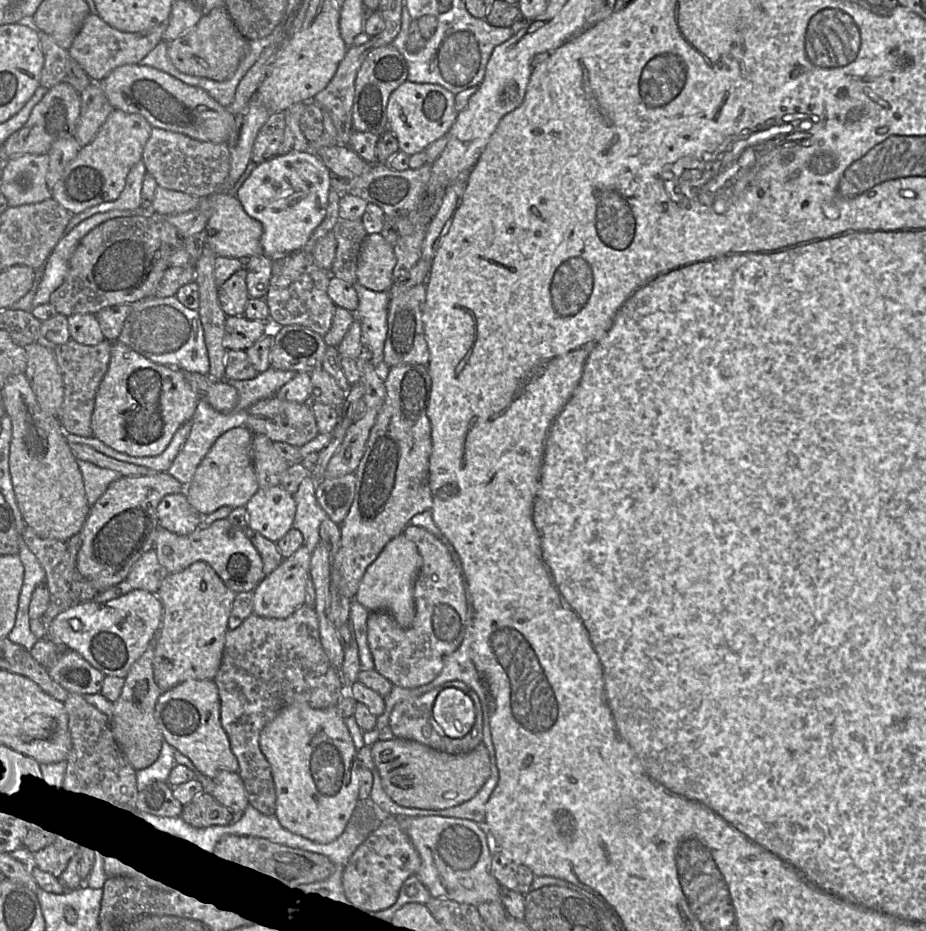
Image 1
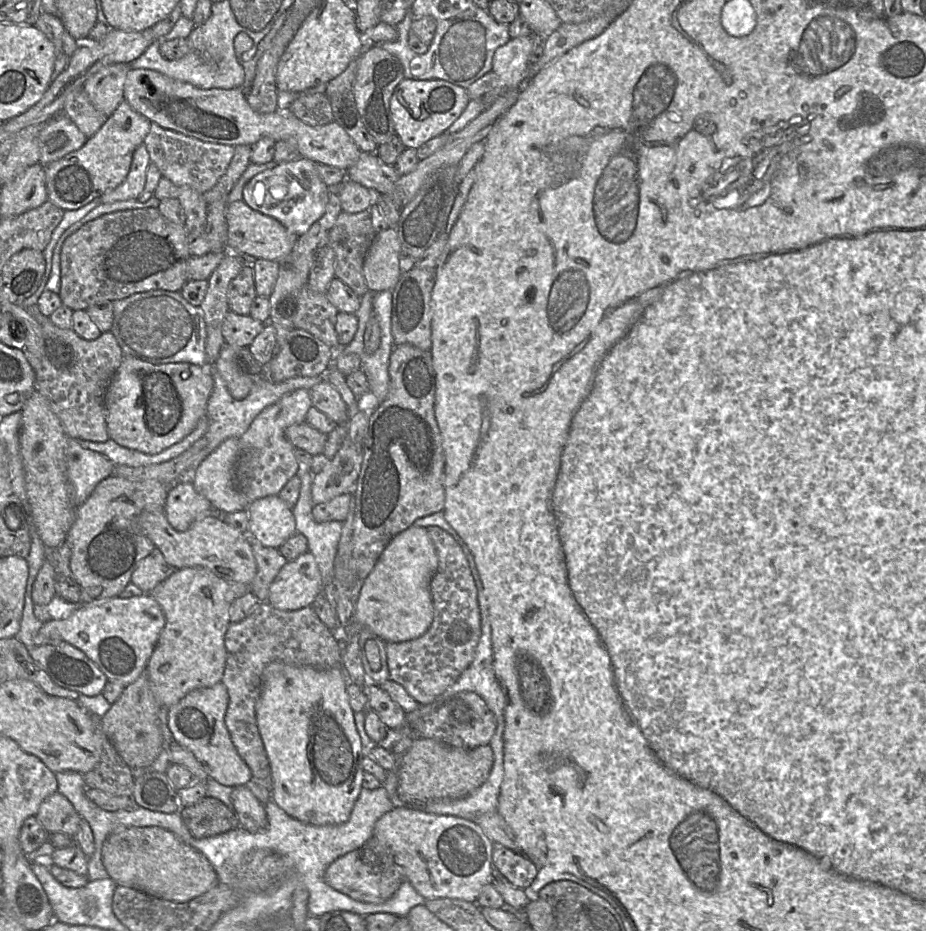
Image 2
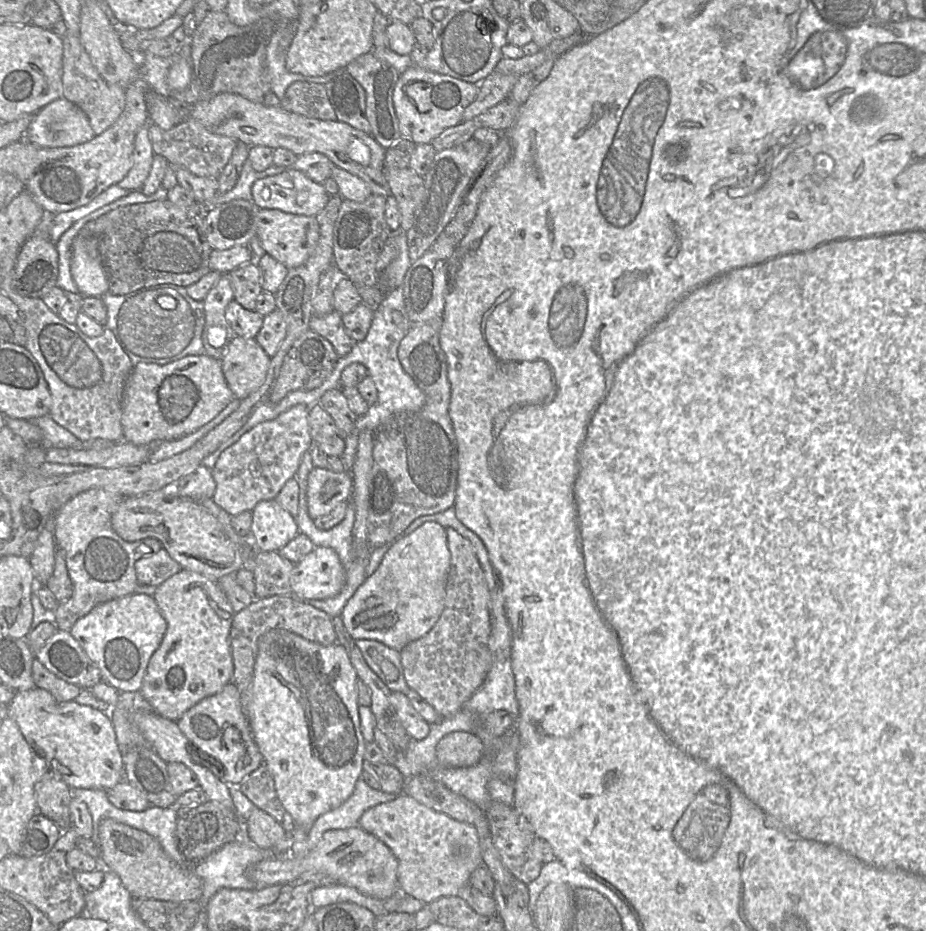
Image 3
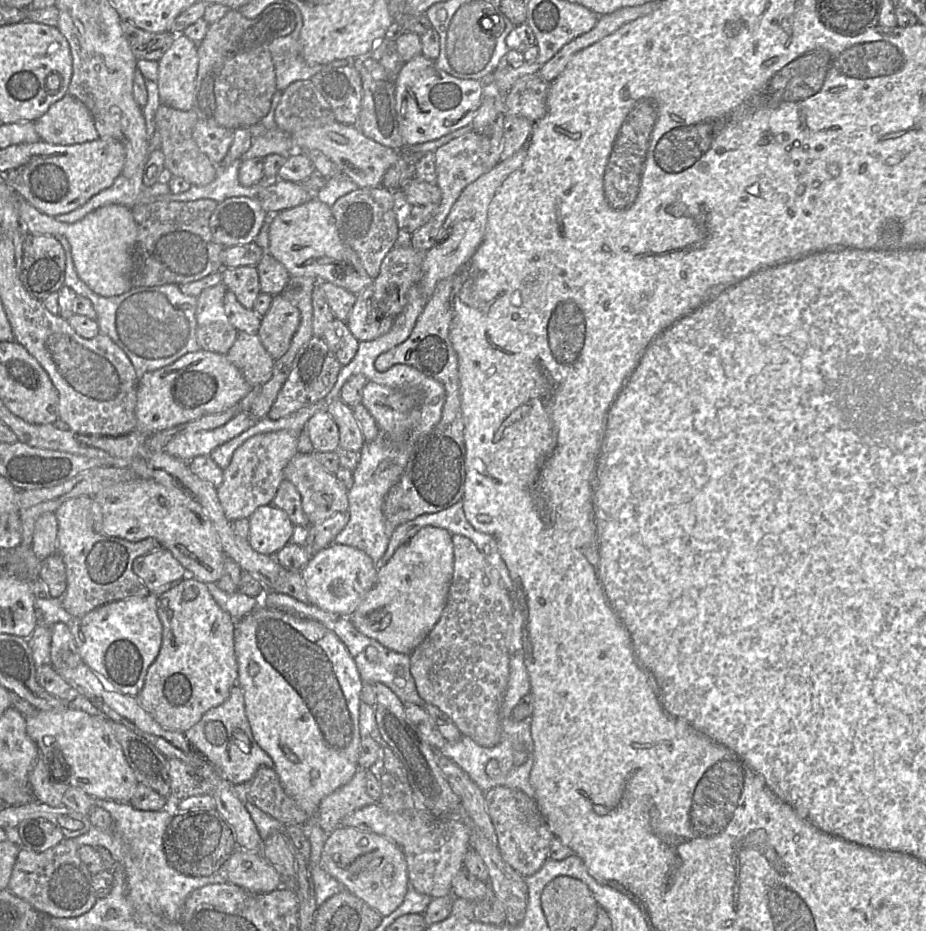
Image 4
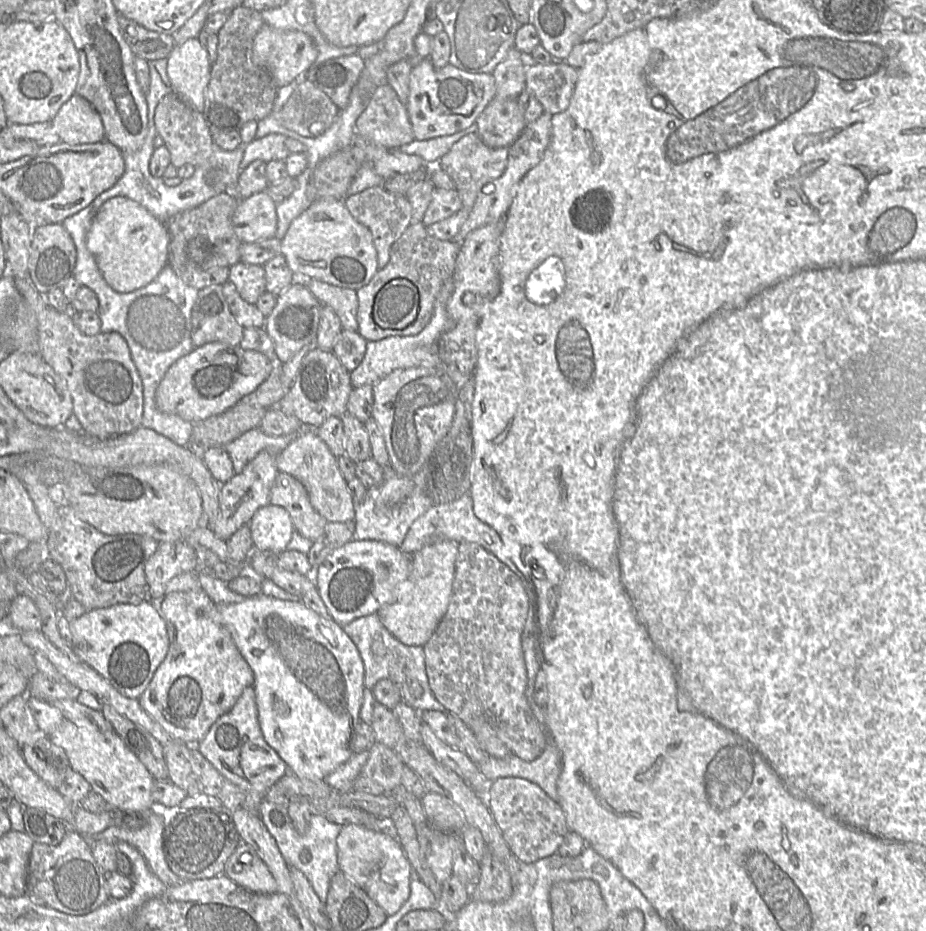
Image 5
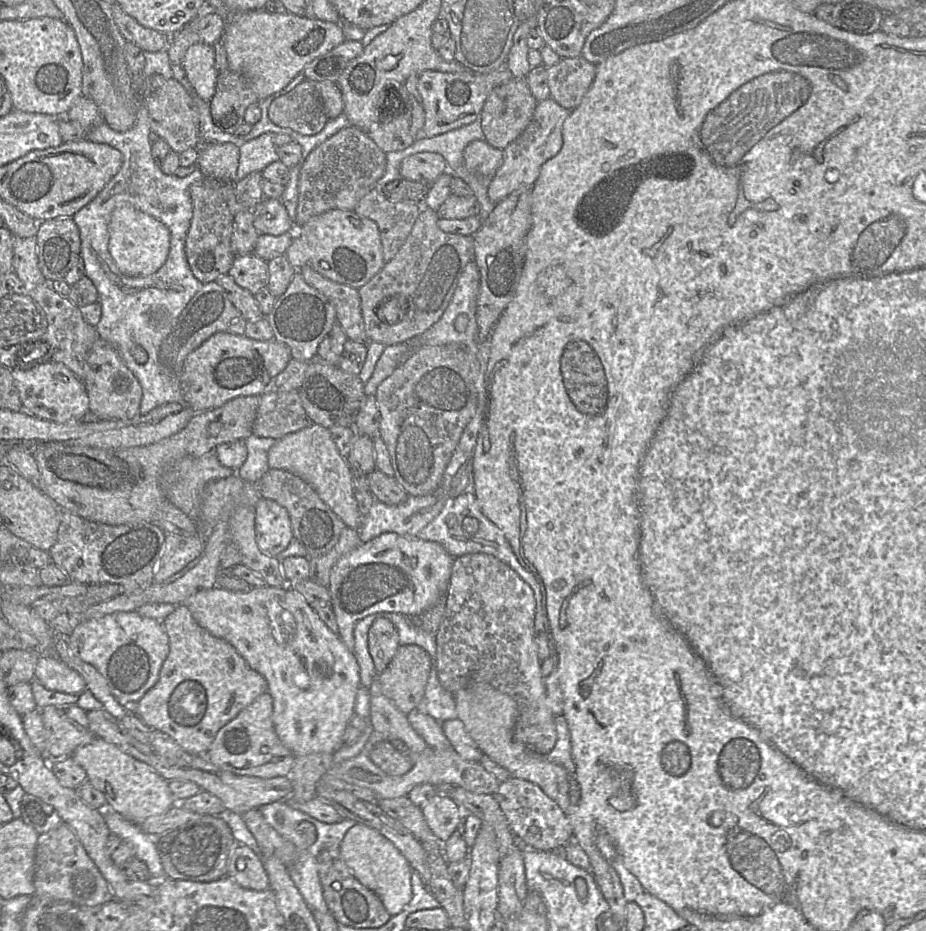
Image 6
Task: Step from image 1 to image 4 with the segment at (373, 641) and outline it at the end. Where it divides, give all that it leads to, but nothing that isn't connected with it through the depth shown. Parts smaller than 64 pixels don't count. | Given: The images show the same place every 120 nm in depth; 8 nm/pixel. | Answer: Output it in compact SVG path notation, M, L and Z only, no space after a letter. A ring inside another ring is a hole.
M452 535L454 570L446 606L443 613L424 639L410 654L410 673L419 696L448 715L463 736L470 737L481 746L497 745L502 736L500 708L510 673L511 624L514 603L511 593L483 553L467 537Z

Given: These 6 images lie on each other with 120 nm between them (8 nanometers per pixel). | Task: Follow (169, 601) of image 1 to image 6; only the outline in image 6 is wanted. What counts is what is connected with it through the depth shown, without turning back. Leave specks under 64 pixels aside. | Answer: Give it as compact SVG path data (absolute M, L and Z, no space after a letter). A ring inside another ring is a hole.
M185 604L176 605L174 611L161 622L168 635L169 654L163 662L157 683L134 705L134 713L151 729L156 729L170 735L185 751L192 754L206 755L218 731L249 706L258 696L268 691L267 681L260 673L249 666L246 660L229 642L212 635L209 631L201 627Z

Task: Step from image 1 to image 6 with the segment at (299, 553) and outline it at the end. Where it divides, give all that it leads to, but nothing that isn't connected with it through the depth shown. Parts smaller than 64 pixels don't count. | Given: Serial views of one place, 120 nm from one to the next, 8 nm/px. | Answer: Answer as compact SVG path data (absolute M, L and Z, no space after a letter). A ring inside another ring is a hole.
M383 533L341 557L331 571L328 590L343 644L354 654L354 626L368 615L396 612L416 617L443 600L453 561L437 542L396 533Z

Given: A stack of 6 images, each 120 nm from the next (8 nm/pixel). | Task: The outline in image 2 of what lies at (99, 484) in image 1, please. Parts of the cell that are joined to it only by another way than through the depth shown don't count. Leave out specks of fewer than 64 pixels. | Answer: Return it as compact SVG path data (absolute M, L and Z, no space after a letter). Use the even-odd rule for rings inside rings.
M68 438L65 453L67 477L77 507L99 482L113 475L116 466L101 454L83 448L74 438Z

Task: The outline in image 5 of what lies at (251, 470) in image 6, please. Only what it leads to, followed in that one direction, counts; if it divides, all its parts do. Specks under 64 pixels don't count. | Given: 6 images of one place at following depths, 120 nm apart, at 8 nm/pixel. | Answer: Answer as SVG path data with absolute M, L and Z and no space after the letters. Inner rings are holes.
M259 427L253 428L242 434L239 438L224 445L229 454L234 473L240 473L260 451L266 450L278 454L299 434L286 434L281 436L269 436Z

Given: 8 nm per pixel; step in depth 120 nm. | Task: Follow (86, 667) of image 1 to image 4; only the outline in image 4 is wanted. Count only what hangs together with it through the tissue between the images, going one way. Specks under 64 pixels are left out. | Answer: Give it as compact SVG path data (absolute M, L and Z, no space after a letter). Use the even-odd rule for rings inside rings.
M60 622L51 626L49 664L59 671L75 668L82 662L70 625Z

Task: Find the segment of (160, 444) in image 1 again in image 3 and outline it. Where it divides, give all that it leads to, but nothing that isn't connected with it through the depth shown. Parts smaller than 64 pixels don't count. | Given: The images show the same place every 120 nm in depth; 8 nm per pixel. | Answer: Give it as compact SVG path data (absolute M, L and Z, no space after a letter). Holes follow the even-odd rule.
M206 354L188 355L165 365L138 363L133 366L123 392L123 440L147 445L179 439L207 424L234 398L220 360Z

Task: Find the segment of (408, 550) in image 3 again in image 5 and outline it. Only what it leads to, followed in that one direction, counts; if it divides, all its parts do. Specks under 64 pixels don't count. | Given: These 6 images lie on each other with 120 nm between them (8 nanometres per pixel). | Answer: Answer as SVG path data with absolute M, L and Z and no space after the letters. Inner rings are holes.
M436 540L413 553L410 573L407 579L397 587L397 601L384 605L377 612L383 626L404 645L424 646L443 619L452 594L458 545L458 542L452 540Z

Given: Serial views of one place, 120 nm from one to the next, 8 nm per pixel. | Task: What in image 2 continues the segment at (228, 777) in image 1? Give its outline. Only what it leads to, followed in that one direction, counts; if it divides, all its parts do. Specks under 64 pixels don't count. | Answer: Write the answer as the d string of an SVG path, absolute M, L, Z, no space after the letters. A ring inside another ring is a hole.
M246 785L234 787L231 799L231 808L238 818L240 827L250 832L259 832L267 827L268 818L264 805Z

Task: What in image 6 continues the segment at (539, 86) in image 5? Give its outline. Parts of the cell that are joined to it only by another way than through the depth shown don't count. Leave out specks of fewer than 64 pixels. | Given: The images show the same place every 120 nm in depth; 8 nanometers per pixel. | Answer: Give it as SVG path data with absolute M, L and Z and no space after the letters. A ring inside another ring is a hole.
M581 56L561 58L555 65L547 67L550 97L571 111L580 104L595 74L596 65Z

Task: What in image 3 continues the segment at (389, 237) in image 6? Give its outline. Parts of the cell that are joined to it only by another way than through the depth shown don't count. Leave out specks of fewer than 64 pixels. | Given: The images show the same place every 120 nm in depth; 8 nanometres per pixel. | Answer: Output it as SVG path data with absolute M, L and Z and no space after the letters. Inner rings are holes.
M371 194L364 201L342 199L333 228L334 265L339 276L346 276L356 286L376 286L379 275L376 262L391 229L385 220L386 198Z

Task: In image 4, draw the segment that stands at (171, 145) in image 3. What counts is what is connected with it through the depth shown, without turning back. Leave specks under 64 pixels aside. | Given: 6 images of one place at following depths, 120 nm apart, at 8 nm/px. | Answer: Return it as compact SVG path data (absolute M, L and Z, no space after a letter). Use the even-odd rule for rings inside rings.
M199 119L192 136L199 149L214 164L220 165L234 140L234 130Z

